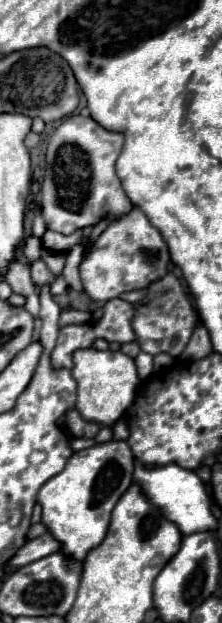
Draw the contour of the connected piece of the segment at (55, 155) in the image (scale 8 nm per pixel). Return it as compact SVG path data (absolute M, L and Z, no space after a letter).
M90 116L66 118L50 136L46 152L46 174L42 182L42 216L48 230L72 234L80 228L92 228L100 220L120 220L132 210L124 194L114 164L124 144L124 134L110 132Z

